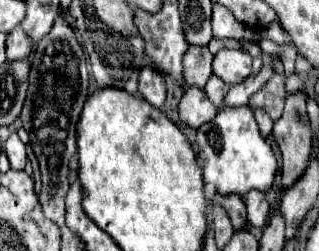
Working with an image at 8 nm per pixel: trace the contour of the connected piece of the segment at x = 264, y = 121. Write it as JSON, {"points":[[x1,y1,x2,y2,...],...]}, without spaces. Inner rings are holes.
{"points":[[256,108,254,114,256,114,256,122,258,122,258,126,260,126,262,136,268,138,270,132,272,132,272,120,270,120,270,116,268,116,264,110,260,110,260,108]]}

